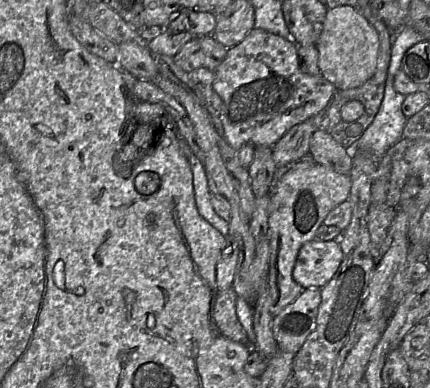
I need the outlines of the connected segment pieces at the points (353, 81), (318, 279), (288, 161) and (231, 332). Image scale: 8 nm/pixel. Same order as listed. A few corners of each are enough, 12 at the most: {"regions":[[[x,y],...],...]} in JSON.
{"regions":[[[351,6],[328,8],[316,46],[337,90],[375,72],[379,34]],[[311,240],[299,250],[293,279],[322,289],[340,267],[337,240]],[[325,114],[293,126],[273,147],[277,168],[306,157]],[[232,286],[218,291],[211,319],[223,336],[248,345]]]}

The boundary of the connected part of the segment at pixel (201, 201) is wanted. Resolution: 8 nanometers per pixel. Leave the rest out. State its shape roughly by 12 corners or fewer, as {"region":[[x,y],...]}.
{"region":[[188,157],[199,214],[225,237],[229,222],[212,206],[203,163]]}

